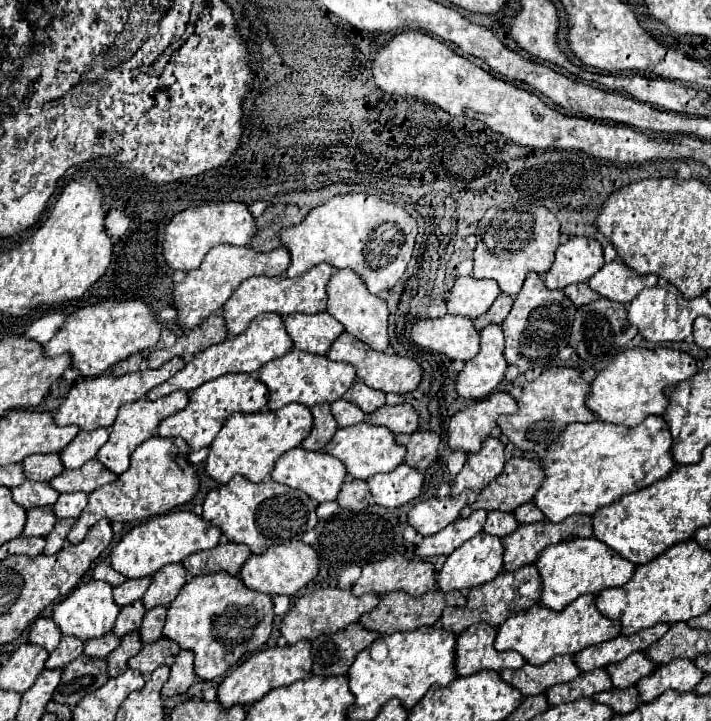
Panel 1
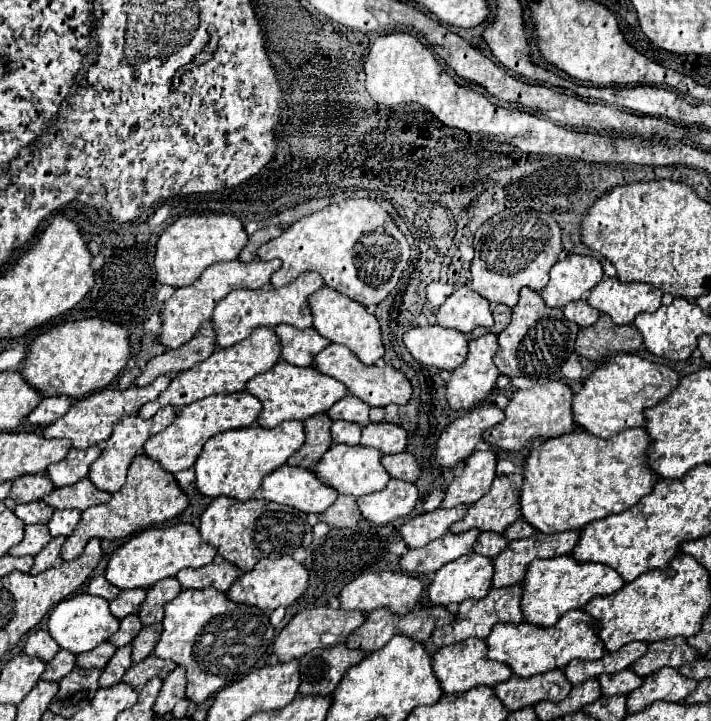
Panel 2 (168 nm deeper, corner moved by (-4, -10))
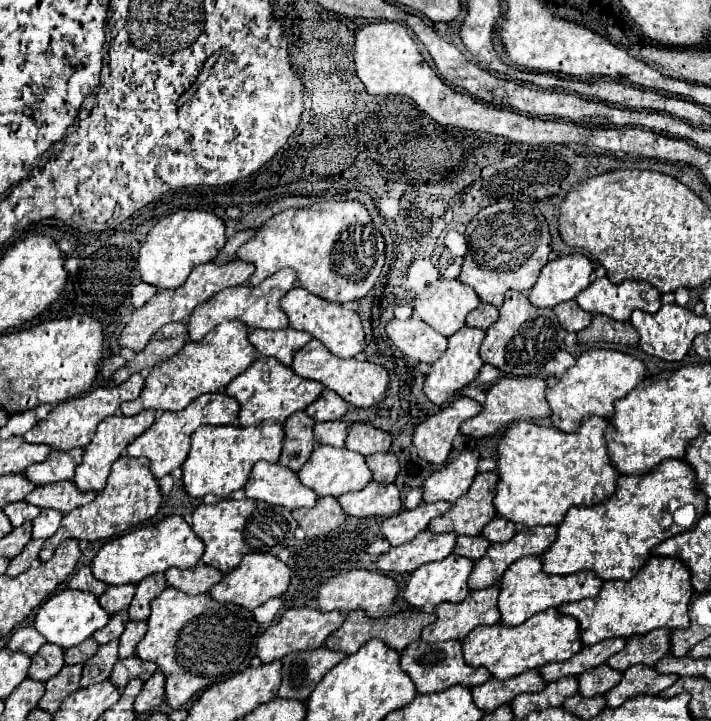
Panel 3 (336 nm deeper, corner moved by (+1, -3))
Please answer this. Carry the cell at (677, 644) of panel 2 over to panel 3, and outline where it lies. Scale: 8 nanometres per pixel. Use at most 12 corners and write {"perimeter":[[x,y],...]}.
{"perimeter":[[658,628],[628,638],[608,664],[626,670],[632,664],[656,666],[670,654],[670,630]]}

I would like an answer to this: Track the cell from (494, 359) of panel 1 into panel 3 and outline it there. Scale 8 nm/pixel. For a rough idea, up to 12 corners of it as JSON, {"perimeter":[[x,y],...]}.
{"perimeter":[[464,326],[426,374],[424,392],[448,404],[478,376],[484,330]]}

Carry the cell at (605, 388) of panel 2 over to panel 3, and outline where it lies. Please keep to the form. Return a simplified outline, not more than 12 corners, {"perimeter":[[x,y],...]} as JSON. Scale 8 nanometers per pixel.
{"perimeter":[[590,348],[548,388],[550,420],[576,432],[614,416],[644,378],[636,356]]}

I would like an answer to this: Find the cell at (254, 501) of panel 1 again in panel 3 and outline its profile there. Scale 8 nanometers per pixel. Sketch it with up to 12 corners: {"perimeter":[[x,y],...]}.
{"perimeter":[[252,498],[200,504],[202,562],[234,570],[248,552],[294,542],[292,510]]}

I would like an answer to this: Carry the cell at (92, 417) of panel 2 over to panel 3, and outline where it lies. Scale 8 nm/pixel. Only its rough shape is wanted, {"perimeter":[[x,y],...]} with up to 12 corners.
{"perimeter":[[142,374],[60,402],[24,434],[58,450],[84,448],[96,426],[136,400]]}

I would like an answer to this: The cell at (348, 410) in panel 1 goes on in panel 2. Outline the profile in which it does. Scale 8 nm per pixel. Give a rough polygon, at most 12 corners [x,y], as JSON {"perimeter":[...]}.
{"perimeter":[[335,421],[331,425],[333,445],[357,445],[361,427]]}

